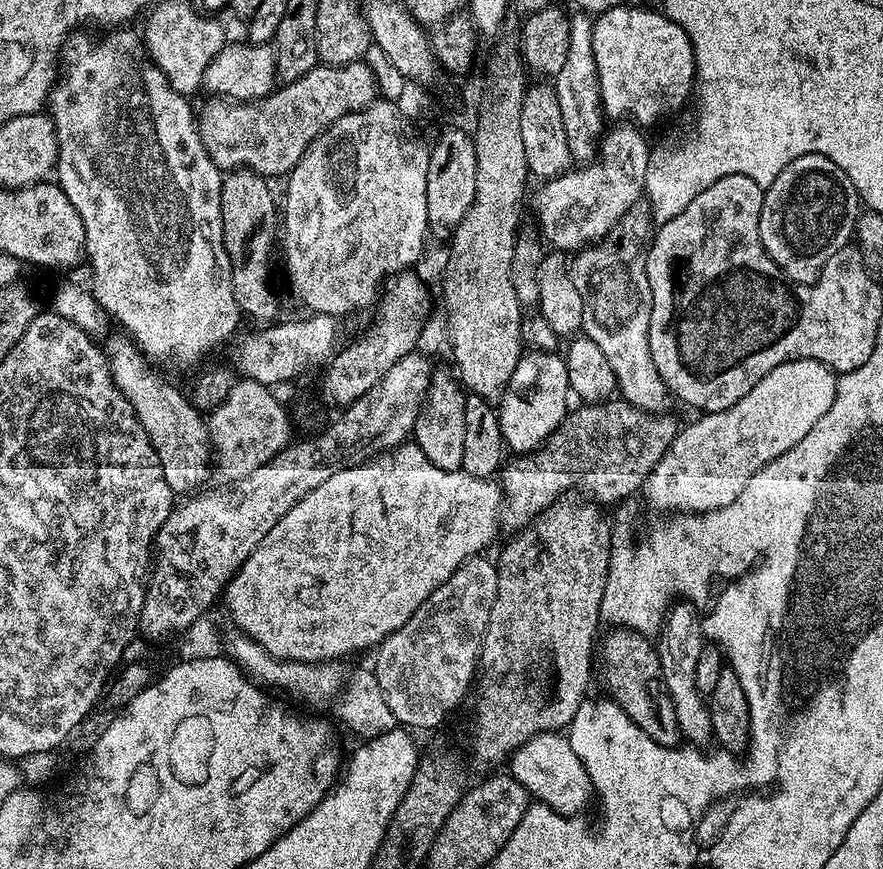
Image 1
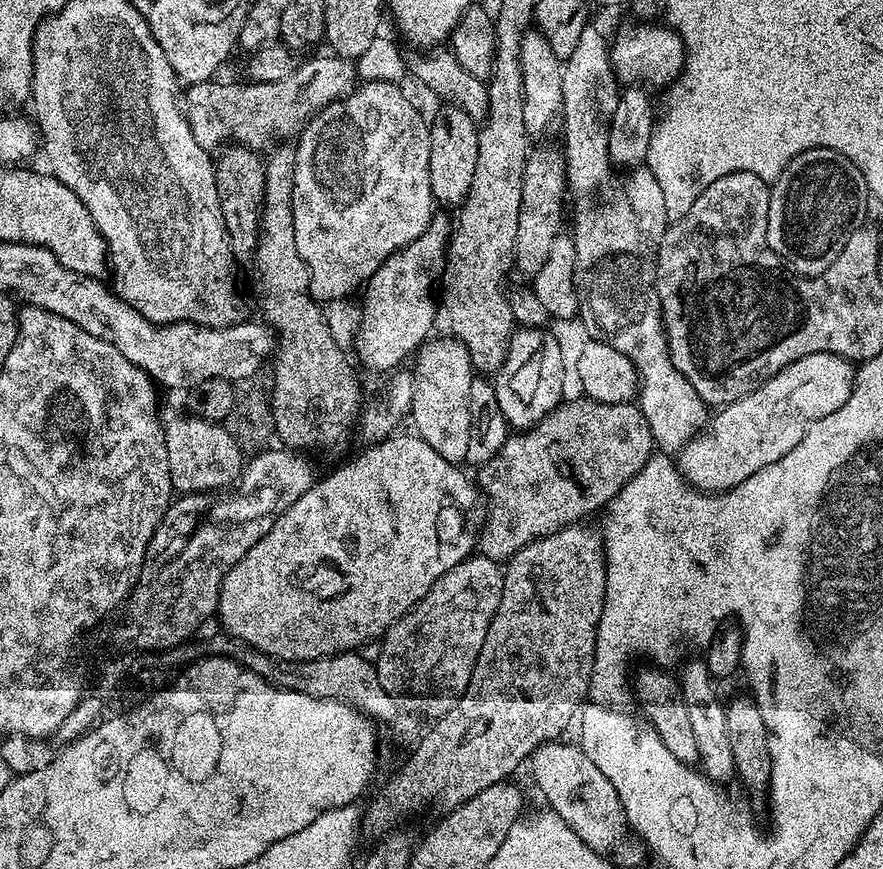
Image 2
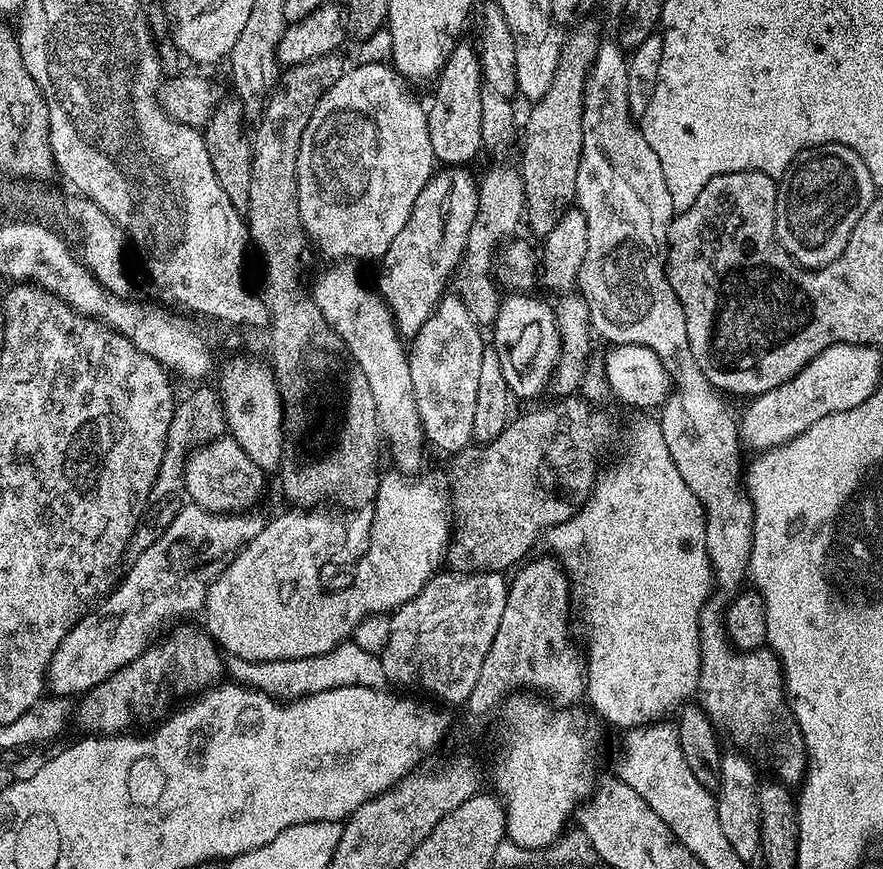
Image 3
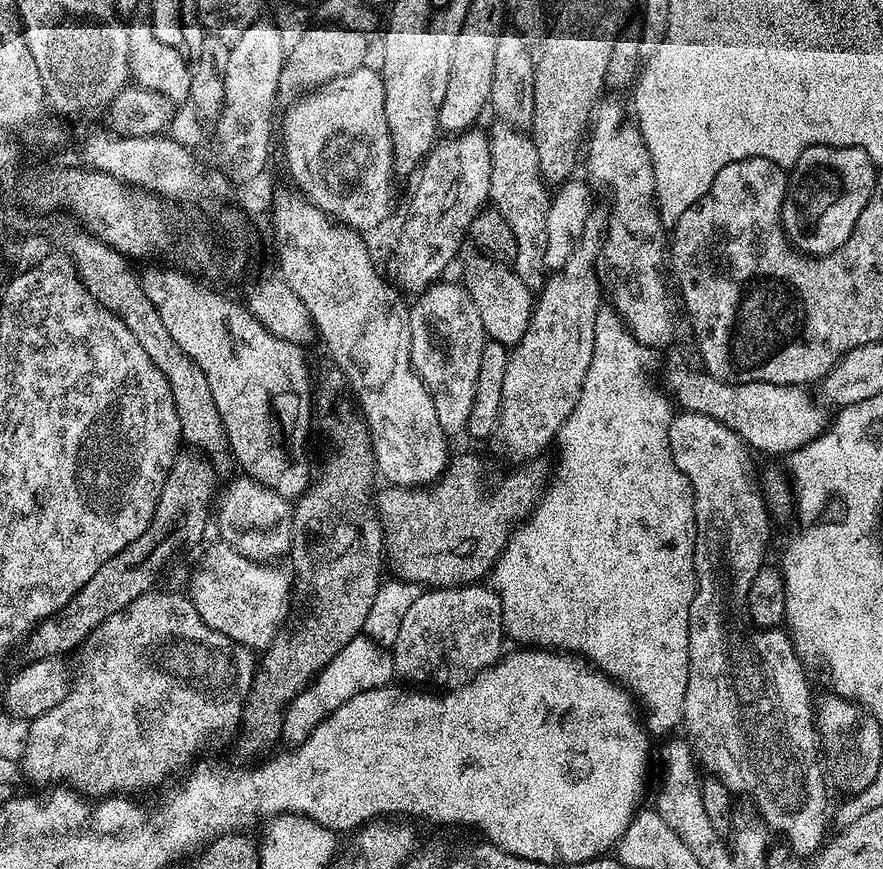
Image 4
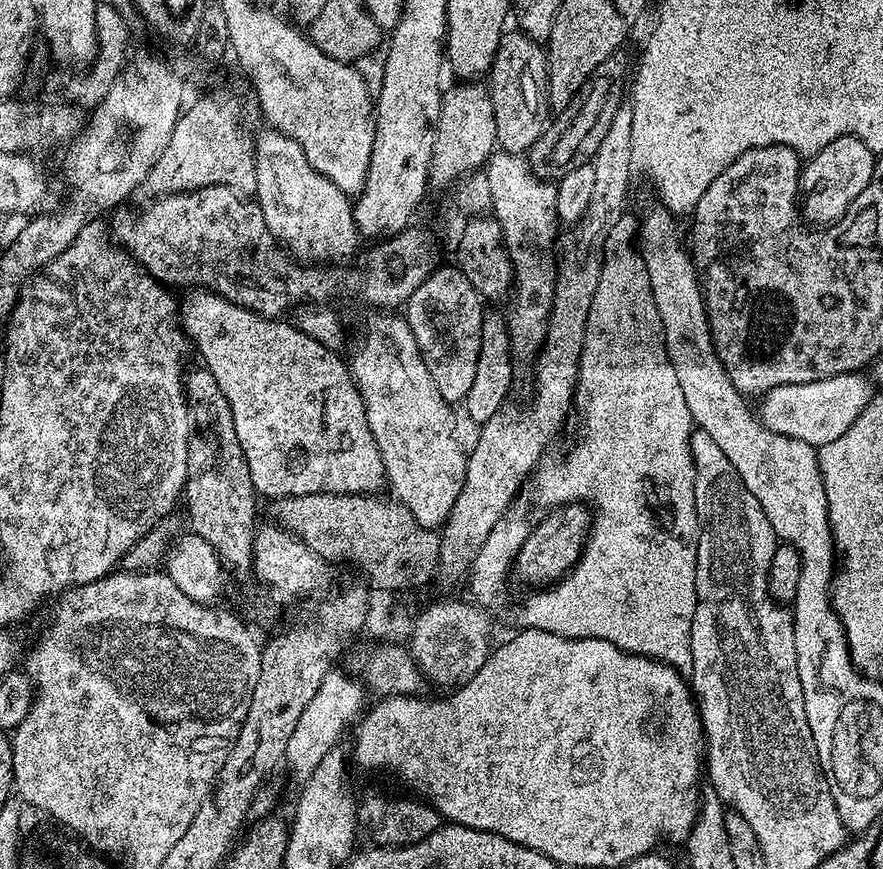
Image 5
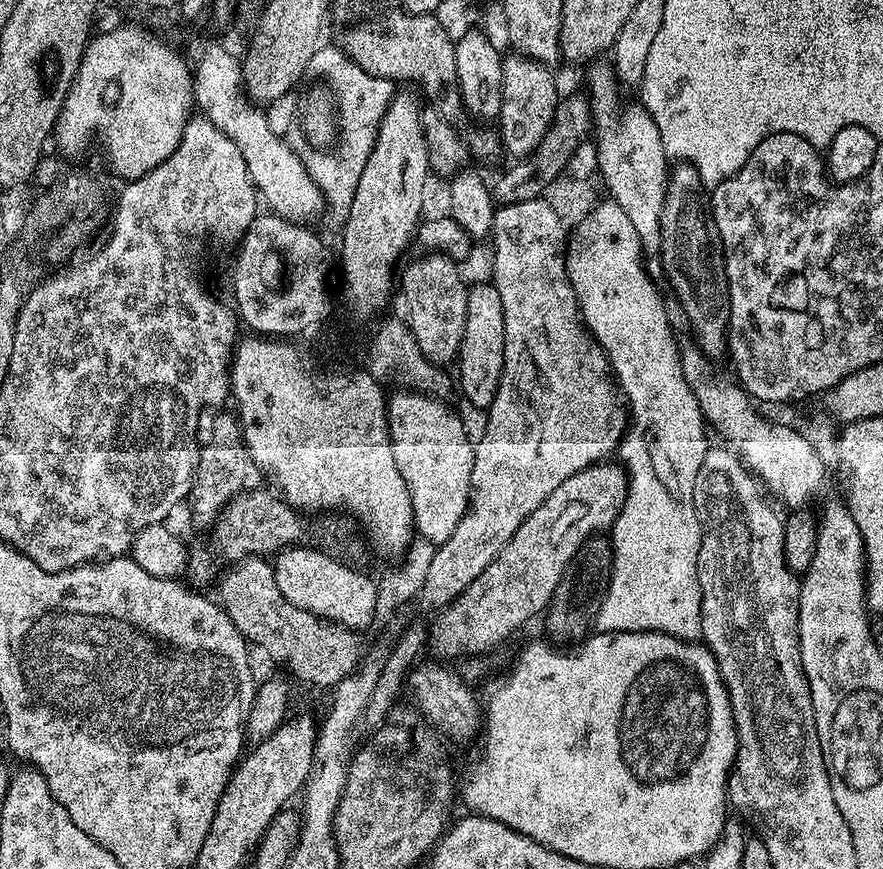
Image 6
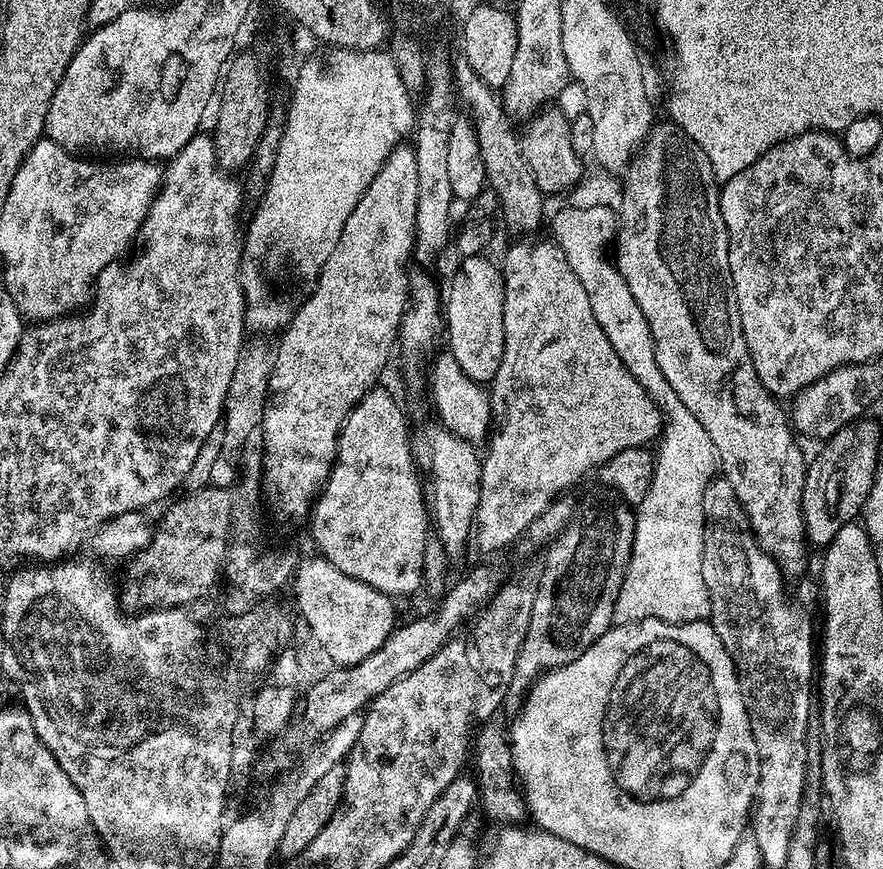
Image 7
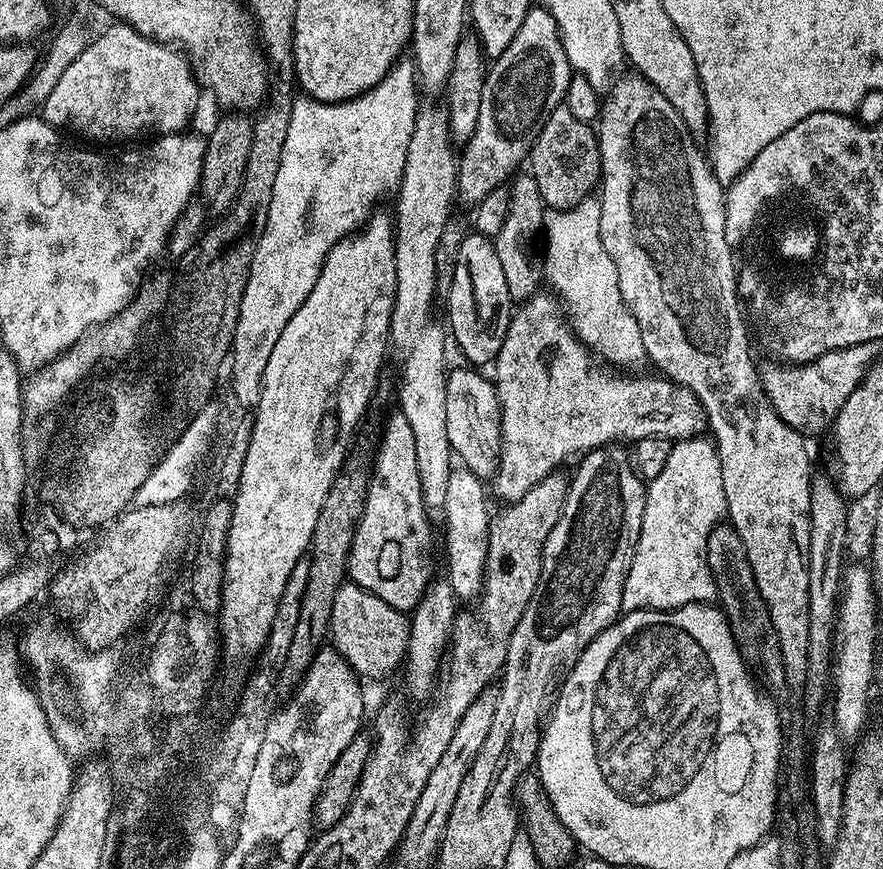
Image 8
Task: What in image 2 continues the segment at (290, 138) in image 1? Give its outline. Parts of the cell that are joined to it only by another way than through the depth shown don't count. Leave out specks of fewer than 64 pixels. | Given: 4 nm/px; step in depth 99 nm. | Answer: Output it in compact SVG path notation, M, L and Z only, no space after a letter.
M335 54L327 55L316 56L313 60L306 61L305 64L303 61L293 70L290 78L278 78L278 82L216 84L217 81L211 79L204 80L201 84L187 85L182 92L182 111L194 138L198 138L198 146L216 150L225 142L232 141L243 144L245 148L260 150L263 144L269 143L268 145L271 145L281 138L295 137L317 112L321 112L327 104L339 100L341 96L345 95L357 79L357 73L351 59L344 59Z

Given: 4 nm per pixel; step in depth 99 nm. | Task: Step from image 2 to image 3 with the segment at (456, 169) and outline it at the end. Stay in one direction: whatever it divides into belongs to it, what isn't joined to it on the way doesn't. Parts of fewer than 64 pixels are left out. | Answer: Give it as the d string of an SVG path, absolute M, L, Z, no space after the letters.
M457 43L448 53L444 67L435 77L436 93L432 105L427 105L428 133L433 157L444 166L468 166L482 148L482 71L480 58L475 47Z

